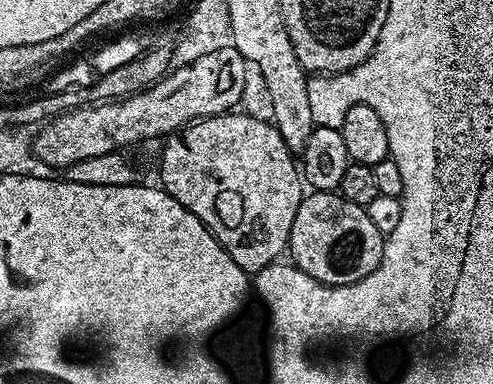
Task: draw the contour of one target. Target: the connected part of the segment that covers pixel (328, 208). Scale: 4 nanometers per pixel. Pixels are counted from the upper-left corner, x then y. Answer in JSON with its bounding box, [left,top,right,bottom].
[289,192,385,286]

